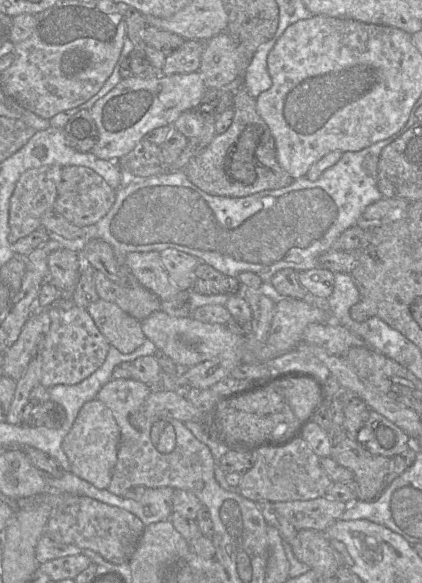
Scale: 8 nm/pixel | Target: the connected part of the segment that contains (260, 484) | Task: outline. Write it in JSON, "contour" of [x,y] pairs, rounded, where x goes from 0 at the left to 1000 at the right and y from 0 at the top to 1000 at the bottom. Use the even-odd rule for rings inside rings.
{"contour":[[[709,751],[671,767],[626,767],[600,779],[600,799],[573,811],[566,847],[592,859],[725,859],[770,852],[787,825],[758,798],[758,786]]]}

